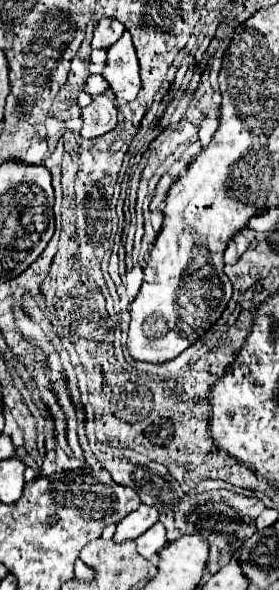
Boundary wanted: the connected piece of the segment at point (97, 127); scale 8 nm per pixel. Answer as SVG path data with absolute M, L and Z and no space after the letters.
M97 95L87 107L81 109L81 119L83 127L79 135L83 139L93 139L117 127L117 107L109 97Z

